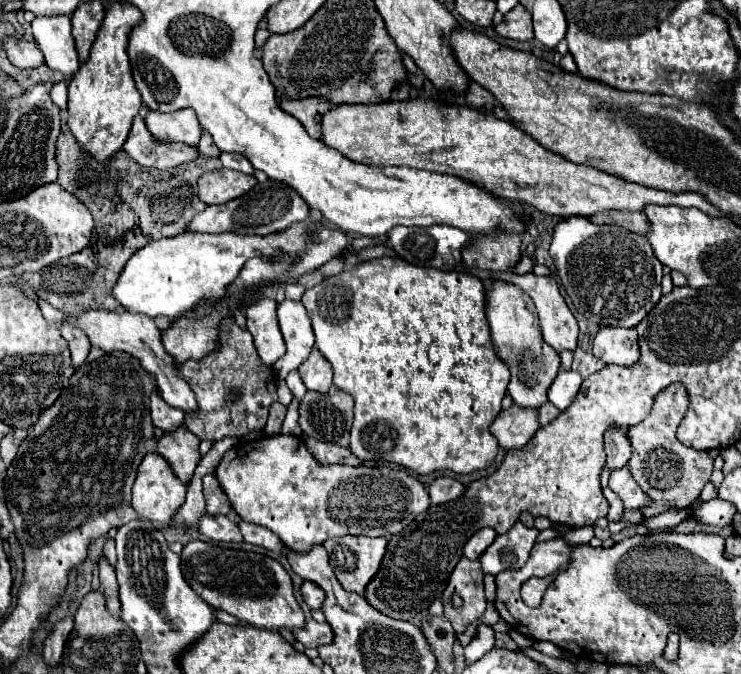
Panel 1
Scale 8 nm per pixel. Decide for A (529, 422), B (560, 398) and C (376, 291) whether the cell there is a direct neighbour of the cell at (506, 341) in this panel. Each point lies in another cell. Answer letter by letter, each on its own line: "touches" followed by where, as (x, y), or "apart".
A: touches (525, 407)
B: touches (551, 384)
C: touches (493, 344)

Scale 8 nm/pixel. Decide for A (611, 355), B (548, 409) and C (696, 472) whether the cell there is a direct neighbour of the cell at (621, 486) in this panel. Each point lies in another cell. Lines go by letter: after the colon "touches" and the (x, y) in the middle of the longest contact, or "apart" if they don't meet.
A: apart
B: apart
C: touches (639, 487)

